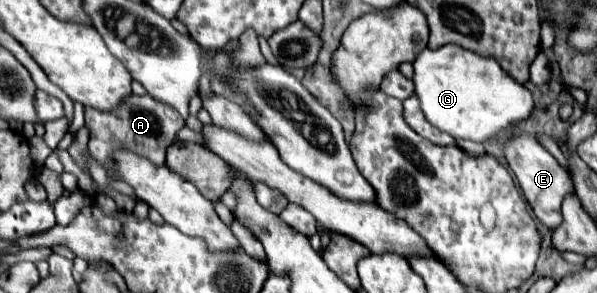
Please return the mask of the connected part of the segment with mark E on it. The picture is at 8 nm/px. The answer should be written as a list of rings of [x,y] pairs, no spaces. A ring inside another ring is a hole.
[[[519,135],[515,139],[511,139],[505,147],[505,159],[511,167],[511,171],[515,173],[519,187],[527,199],[527,203],[531,205],[535,217],[547,225],[549,229],[557,229],[561,225],[561,203],[567,195],[575,193],[575,185],[571,179],[571,173],[561,167],[555,157],[531,135]]]

